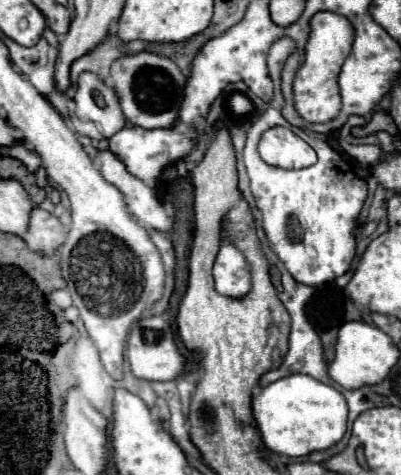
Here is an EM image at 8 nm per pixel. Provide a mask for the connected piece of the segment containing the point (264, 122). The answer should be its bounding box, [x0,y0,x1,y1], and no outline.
[244,107,366,287]

